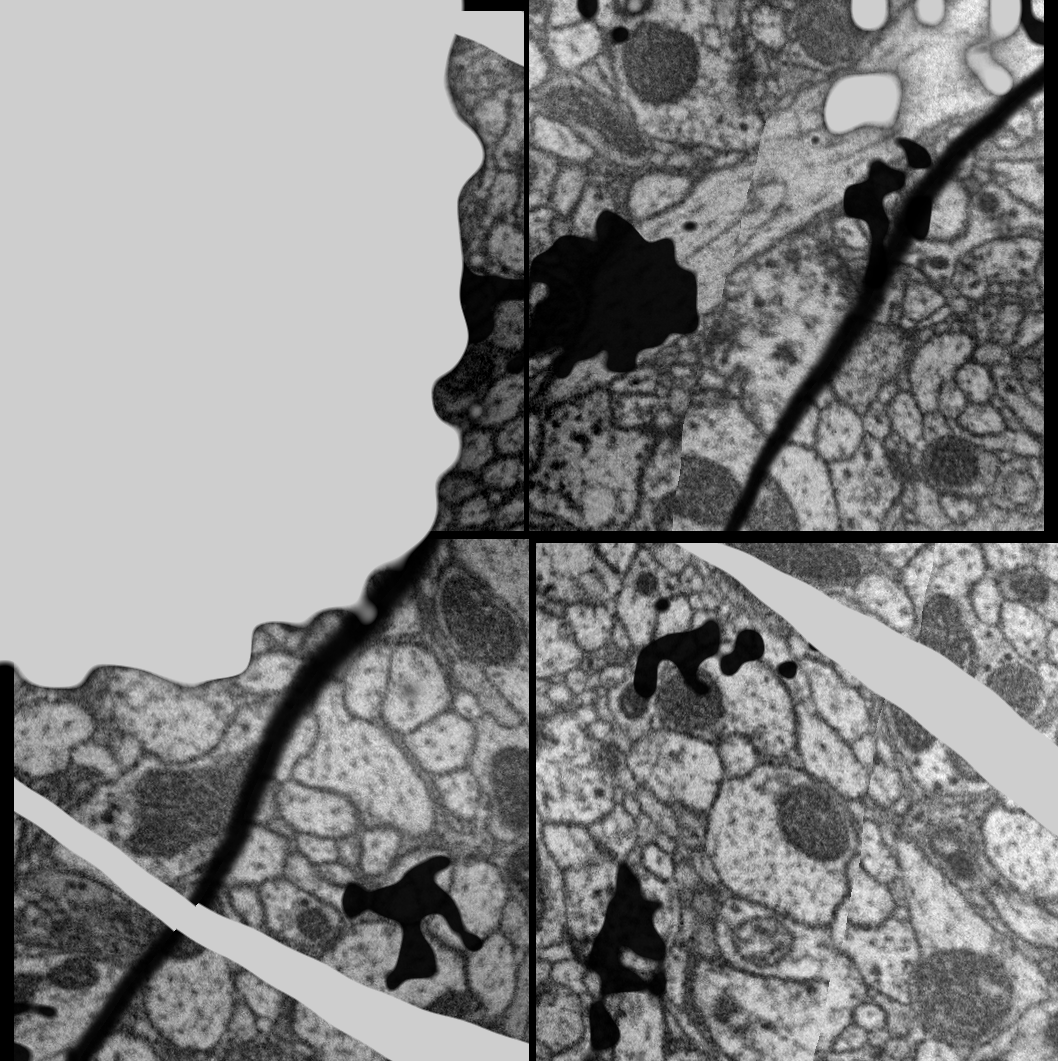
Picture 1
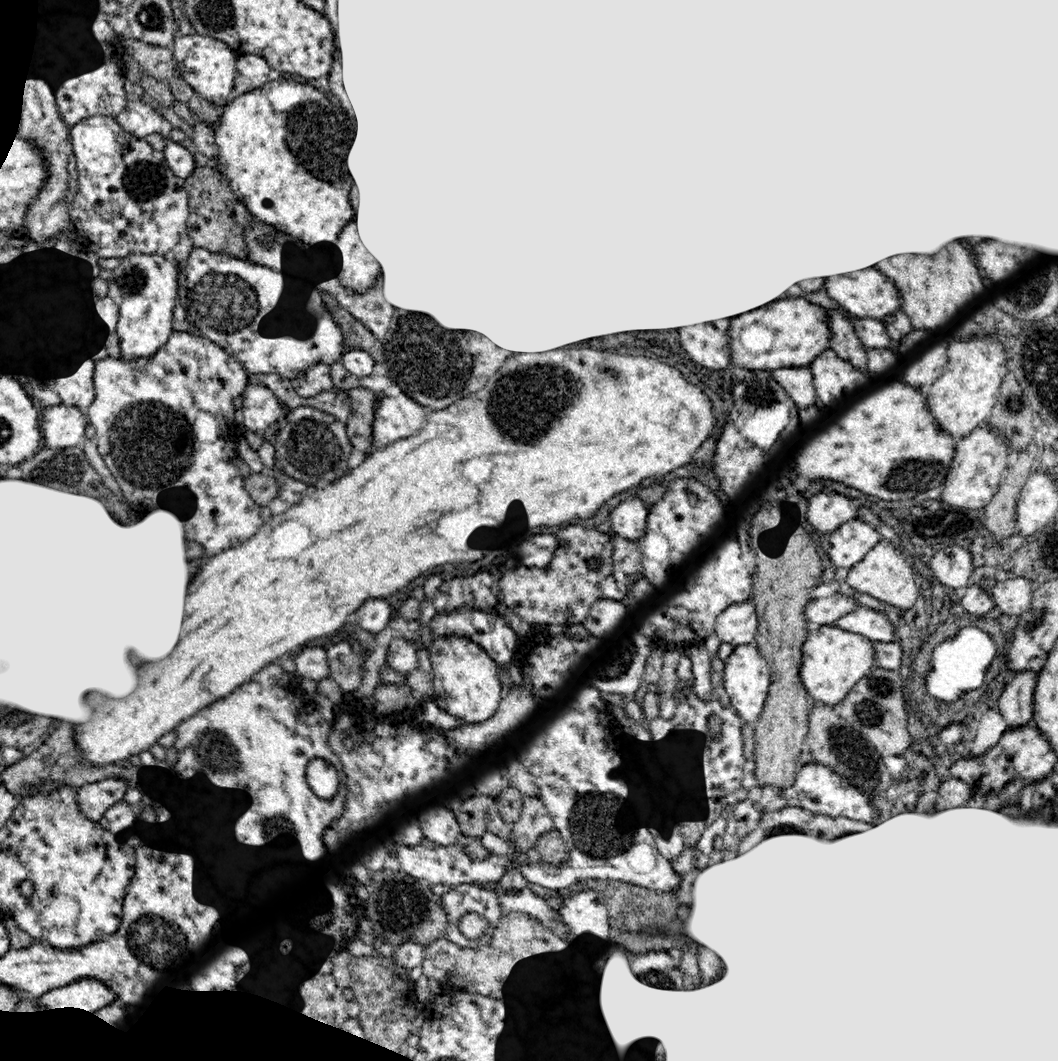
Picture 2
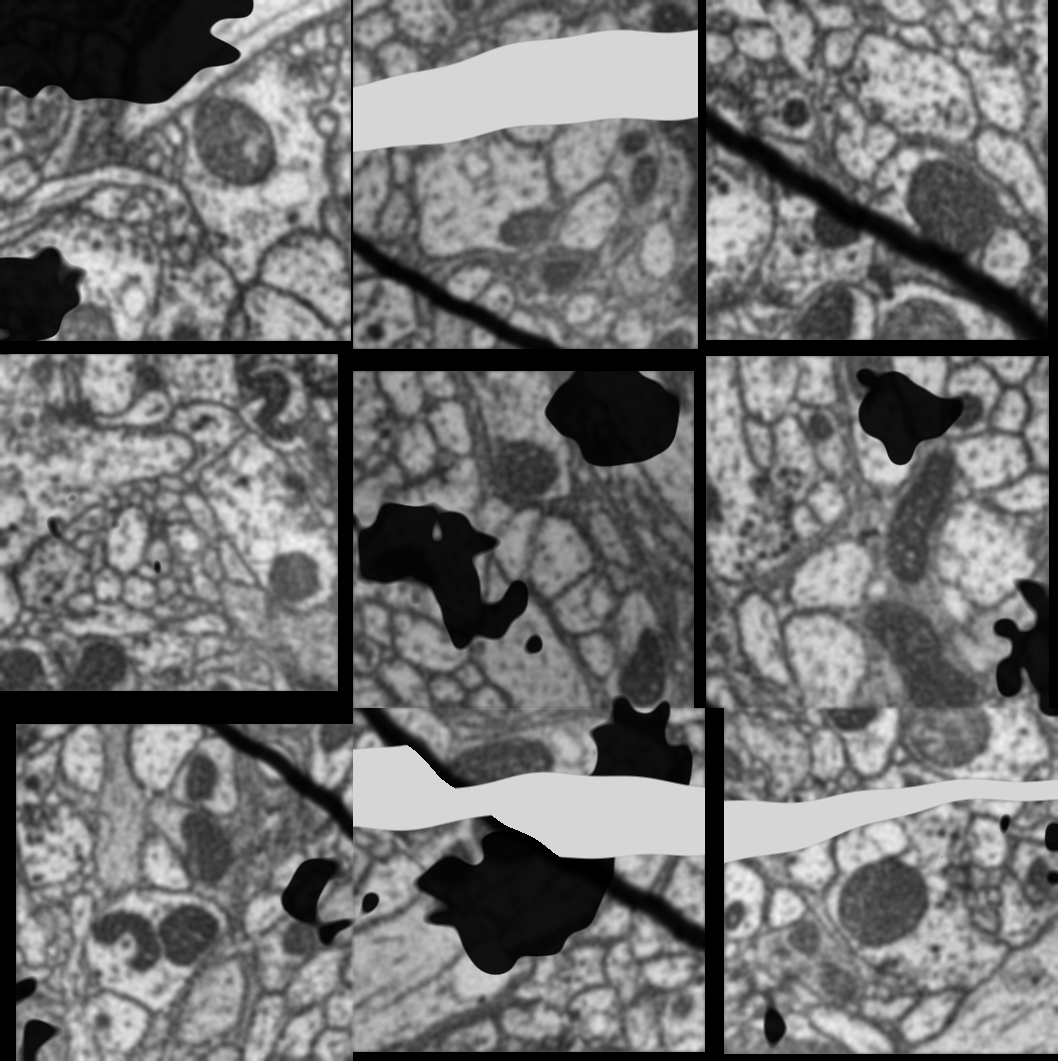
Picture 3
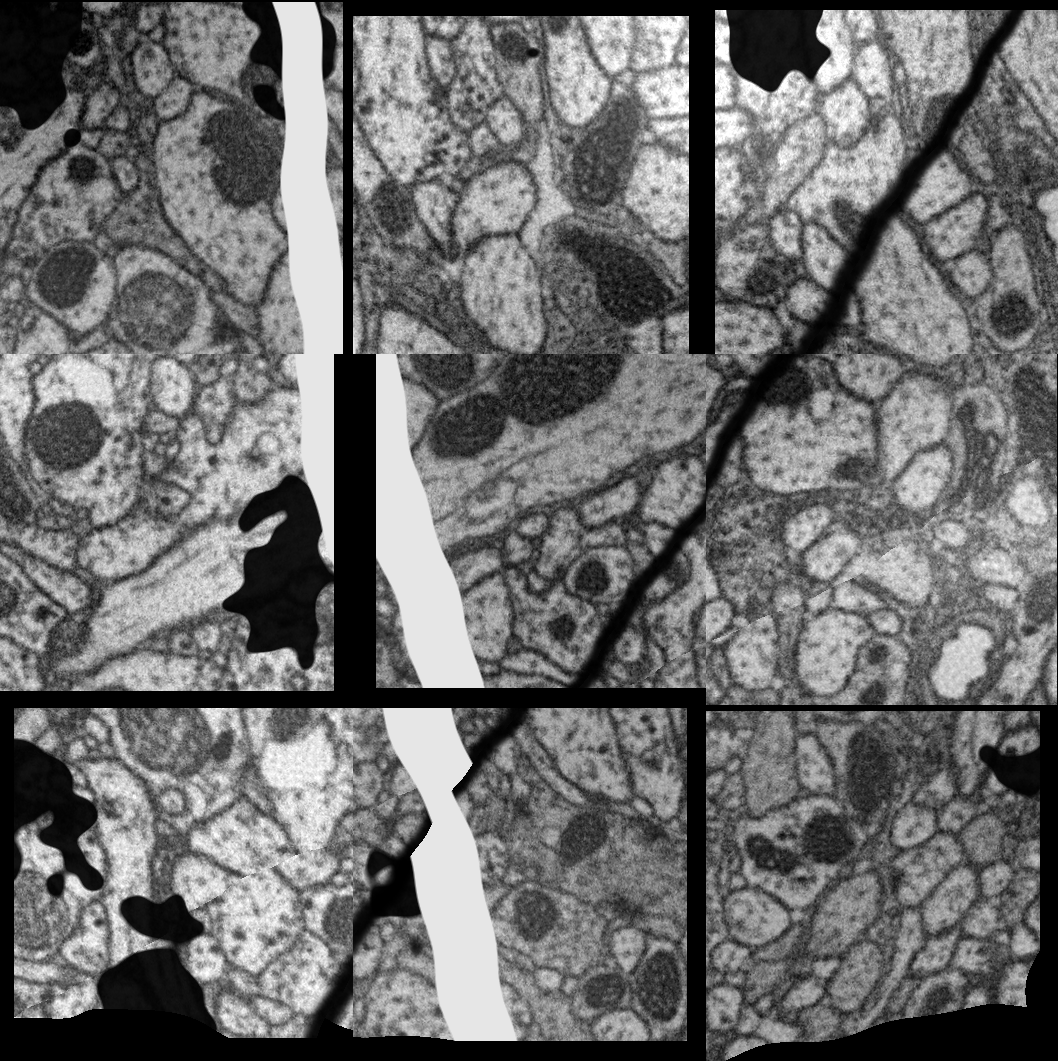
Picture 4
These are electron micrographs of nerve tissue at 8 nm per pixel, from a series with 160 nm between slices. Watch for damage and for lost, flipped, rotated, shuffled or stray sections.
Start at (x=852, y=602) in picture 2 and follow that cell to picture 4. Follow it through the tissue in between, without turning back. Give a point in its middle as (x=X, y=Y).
(x=790, y=599)

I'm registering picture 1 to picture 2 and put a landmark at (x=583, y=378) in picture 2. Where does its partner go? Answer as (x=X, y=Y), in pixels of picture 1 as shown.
(x=60, y=981)

